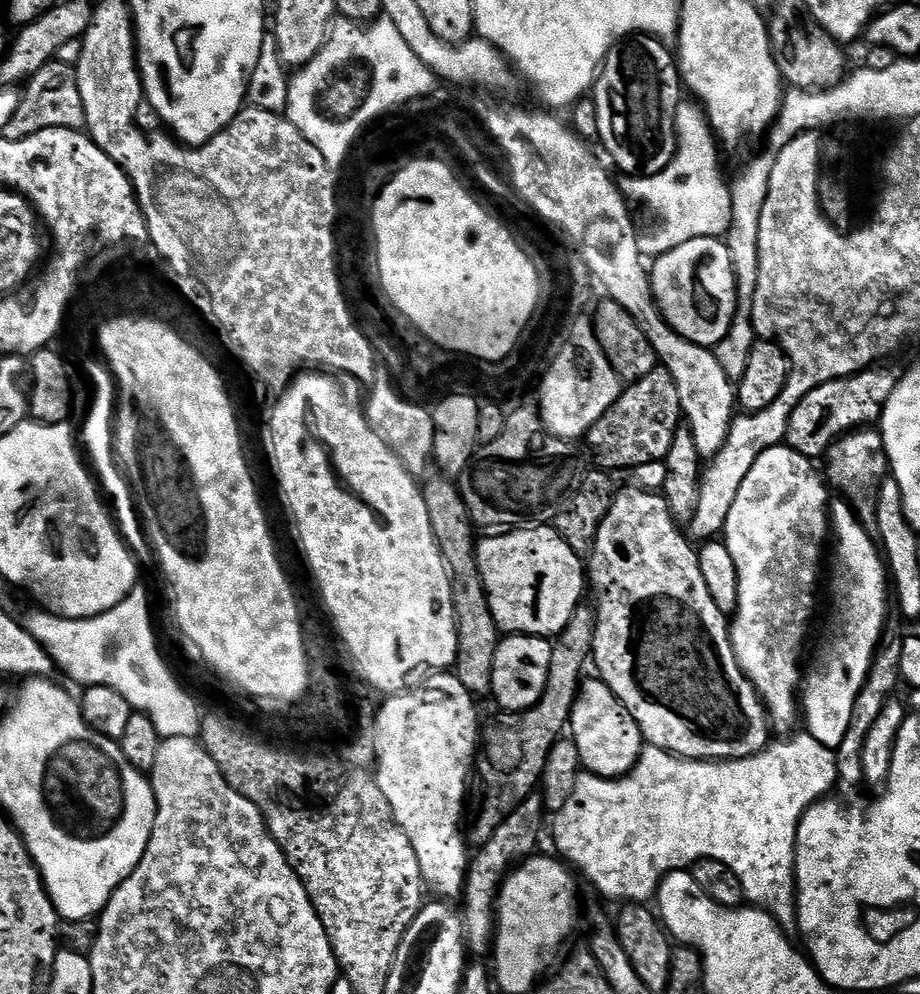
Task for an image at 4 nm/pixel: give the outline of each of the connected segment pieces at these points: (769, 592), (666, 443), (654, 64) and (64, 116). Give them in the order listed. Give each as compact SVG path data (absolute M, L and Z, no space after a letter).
M777 446L766 450L750 466L734 506L724 523L722 539L734 558L738 570L738 602L730 620L730 635L738 666L756 687L761 702L768 712L768 722L780 734L788 734L801 719L798 693L802 687L800 651L816 612L816 587L821 587L820 559L825 559L826 545L830 540L830 493L825 477L816 473L809 457L798 454L793 448Z
M657 366L650 370L640 380L631 381L621 391L618 402L598 418L598 422L588 431L586 443L592 447L592 452L596 455L595 462L608 470L614 468L632 468L640 470L645 464L665 461L670 453L671 442L674 440L675 432L682 425L682 413L680 410L680 399L678 398L678 386L674 386L674 378L664 368Z
M637 34L629 36L613 46L608 51L608 57L604 59L603 65L596 77L594 85L594 99L598 106L598 130L600 131L599 143L604 144L606 151L612 155L612 160L625 173L628 178L639 178L641 176L653 176L662 170L666 170L670 166L670 162L676 153L676 115L678 114L678 106L682 99L682 81L680 78L680 70L678 60L675 55L668 53L669 45L663 40L658 40L654 36L647 34Z
M53 62L42 66L42 70L38 70L38 74L34 74L31 80L27 81L20 97L18 110L7 123L2 135L11 140L21 140L30 134L38 134L38 130L47 128L80 130L85 127L82 94L78 94L78 78L75 67L71 63L60 63Z

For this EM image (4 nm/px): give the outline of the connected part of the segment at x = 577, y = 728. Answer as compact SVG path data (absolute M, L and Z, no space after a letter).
M599 678L585 679L572 707L570 739L578 746L580 763L584 772L592 772L607 780L625 776L638 762L640 749L646 741L640 734L638 722L622 706L622 702Z

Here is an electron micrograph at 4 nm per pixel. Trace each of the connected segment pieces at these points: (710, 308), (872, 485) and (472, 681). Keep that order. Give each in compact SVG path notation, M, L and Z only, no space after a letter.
M714 236L690 238L682 246L663 252L650 264L652 293L673 330L703 348L715 349L726 338L738 315L736 275L730 250L723 239Z
M861 426L835 440L826 453L828 460L827 479L831 487L836 488L841 497L851 504L856 517L865 528L872 530L876 526L876 498L880 490L880 481L889 475L888 455L884 449L884 440L879 431L872 426Z
M437 474L427 485L423 485L426 510L430 510L430 526L434 530L434 538L438 550L442 554L442 562L446 562L446 570L450 578L450 594L454 598L454 618L458 630L458 654L454 665L454 674L473 694L492 691L492 675L494 674L494 658L496 646L502 639L502 633L494 622L492 604L488 600L488 592L478 570L476 561L477 529L468 514L464 495L455 483L449 482L443 475Z

